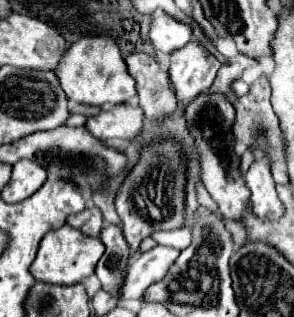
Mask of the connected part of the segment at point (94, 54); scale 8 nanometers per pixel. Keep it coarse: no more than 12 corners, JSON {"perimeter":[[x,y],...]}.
{"perimeter":[[117,40],[67,46],[55,72],[67,98],[123,104],[135,96]]}

